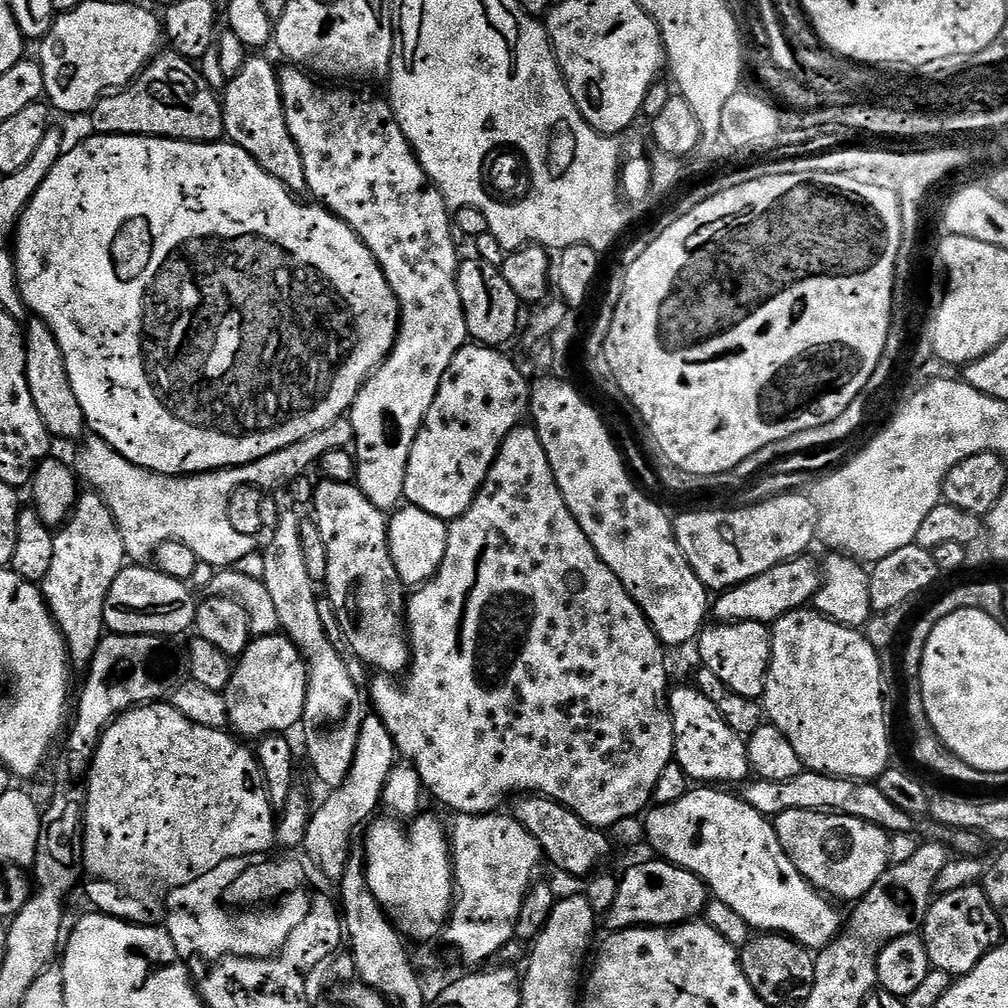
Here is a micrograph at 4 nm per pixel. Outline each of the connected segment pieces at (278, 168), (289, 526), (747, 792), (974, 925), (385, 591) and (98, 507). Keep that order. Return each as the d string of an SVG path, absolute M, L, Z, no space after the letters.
M264 54L249 55L238 74L223 88L222 107L224 136L246 150L270 178L278 178L289 192L307 193L306 166L302 166L302 154L298 154L298 146L294 138L290 138L290 126L286 126L277 65L272 65Z
M286 486L273 489L271 499L275 502L276 528L267 548L262 552L264 574L261 581L275 605L280 630L296 645L307 662L306 706L300 724L304 728L304 742L310 764L317 778L331 790L342 784L353 764L366 708L362 706L361 687L353 682L319 619L320 600L316 596L317 587L306 569L305 550L301 542L302 517L298 514L298 505Z
M805 770L798 774L798 778L790 778L790 782L766 782L752 778L743 785L742 798L754 810L758 810L758 814L769 818L786 814L786 810L814 810L858 818L862 822L884 829L889 834L911 832L914 828L913 817L898 810L898 806L894 806L894 802L890 802L890 798L882 794L879 783L851 780L845 776L831 776Z
M973 886L937 895L928 908L922 929L928 963L953 978L963 978L1002 940L1000 919L983 887Z
M321 479L316 484L311 507L316 508L314 522L326 546L326 600L333 606L346 642L352 645L358 658L363 660L369 669L393 678L407 673L410 667L410 645L405 620L406 586L398 578L398 570L394 570L394 562L390 558L389 517L382 510L378 510L378 506L374 506L374 502L370 502L370 498L366 498L366 494L362 494L362 490L357 488L355 483L347 484L326 479Z
M84 490L76 497L72 515L59 525L54 535L54 558L50 571L42 582L44 600L68 647L68 658L73 669L87 670L94 654L103 642L104 607L106 594L114 586L114 578L126 567L122 546L122 534L118 534L118 522L110 514L110 506L96 491Z

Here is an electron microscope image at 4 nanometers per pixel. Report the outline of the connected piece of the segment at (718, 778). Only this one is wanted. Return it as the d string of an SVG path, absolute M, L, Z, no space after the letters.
M694 686L673 687L668 693L668 713L672 716L674 730L674 762L682 766L682 770L686 770L689 781L699 782L704 786L740 786L753 775L745 737L734 734L734 730L726 726L722 714L718 714L718 710L710 702L710 698L706 698L706 694L702 694Z

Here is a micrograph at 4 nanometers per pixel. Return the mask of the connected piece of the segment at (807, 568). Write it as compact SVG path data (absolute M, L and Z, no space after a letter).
M811 555L796 556L792 560L782 562L766 574L758 574L758 578L750 578L746 582L736 584L733 588L723 589L720 596L715 597L710 612L719 623L737 624L738 622L762 622L772 625L782 614L790 614L794 610L811 605L820 589L822 568L811 560Z

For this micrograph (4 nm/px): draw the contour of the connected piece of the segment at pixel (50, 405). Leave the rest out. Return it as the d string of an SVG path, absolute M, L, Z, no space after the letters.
M32 318L27 321L24 349L26 382L30 382L30 398L34 398L34 406L38 406L38 414L42 414L46 430L57 441L76 439L79 441L86 432L84 412L78 406L78 398L74 398L74 390L70 390L70 378L66 374L66 362L62 350L43 320Z

